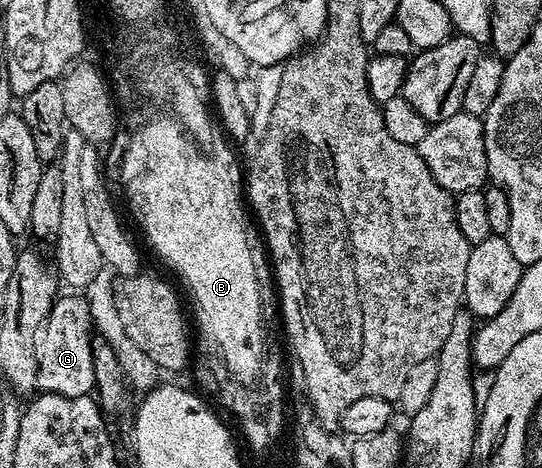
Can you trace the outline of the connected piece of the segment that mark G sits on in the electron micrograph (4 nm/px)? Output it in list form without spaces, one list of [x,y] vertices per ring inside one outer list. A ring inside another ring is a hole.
[[[76,292],[57,297],[39,348],[40,367],[38,368],[38,387],[45,394],[57,394],[66,398],[83,398],[93,393],[94,356],[92,355],[92,310],[88,302]]]

